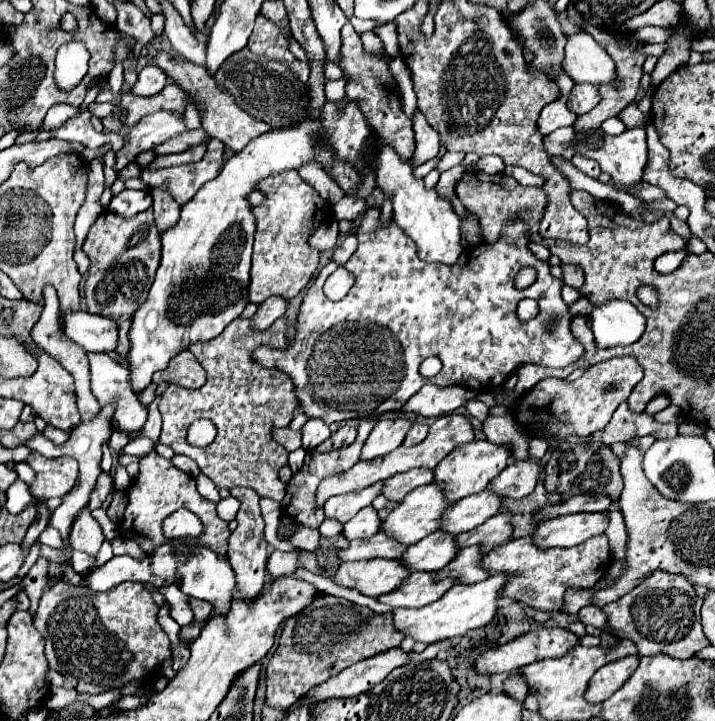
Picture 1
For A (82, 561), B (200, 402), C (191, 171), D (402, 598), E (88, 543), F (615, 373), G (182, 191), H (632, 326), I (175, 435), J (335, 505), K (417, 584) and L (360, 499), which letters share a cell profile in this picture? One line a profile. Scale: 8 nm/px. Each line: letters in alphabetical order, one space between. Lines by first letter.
A
B I
C G
D K
E
F
H
J L

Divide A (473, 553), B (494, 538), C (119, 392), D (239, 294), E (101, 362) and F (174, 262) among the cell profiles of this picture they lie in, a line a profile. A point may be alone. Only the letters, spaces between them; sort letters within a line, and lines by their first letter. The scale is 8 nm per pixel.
A
B
C E
D F

